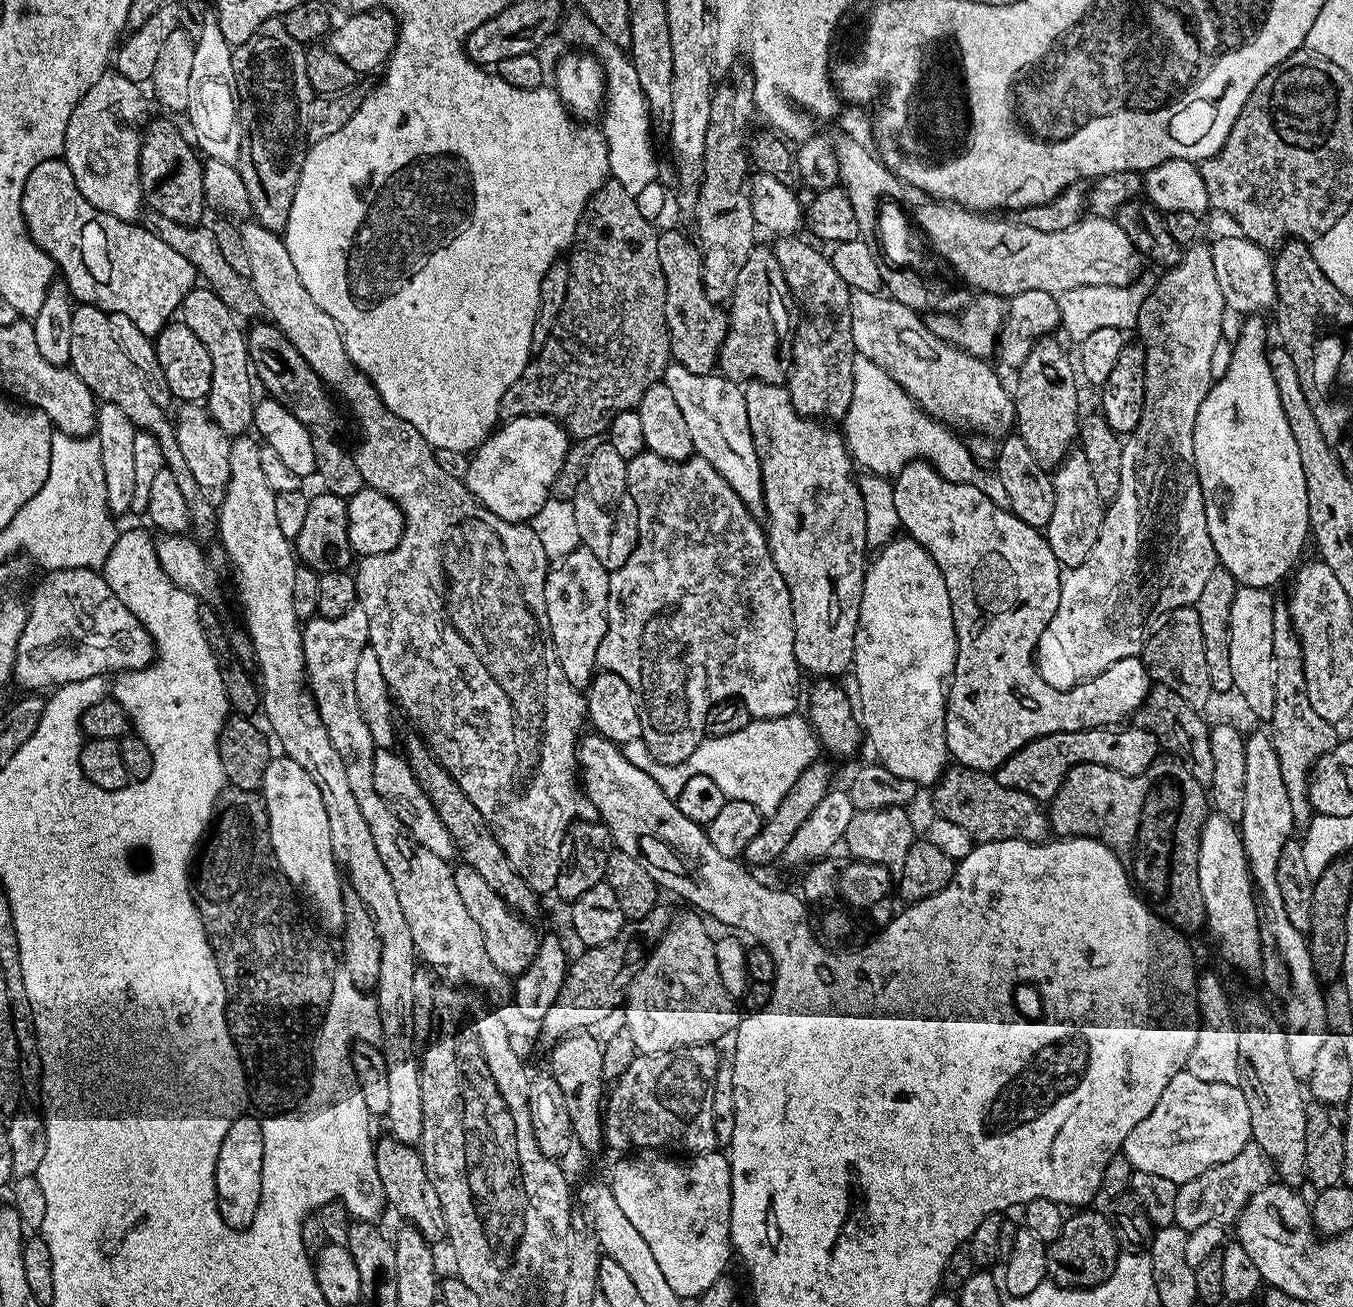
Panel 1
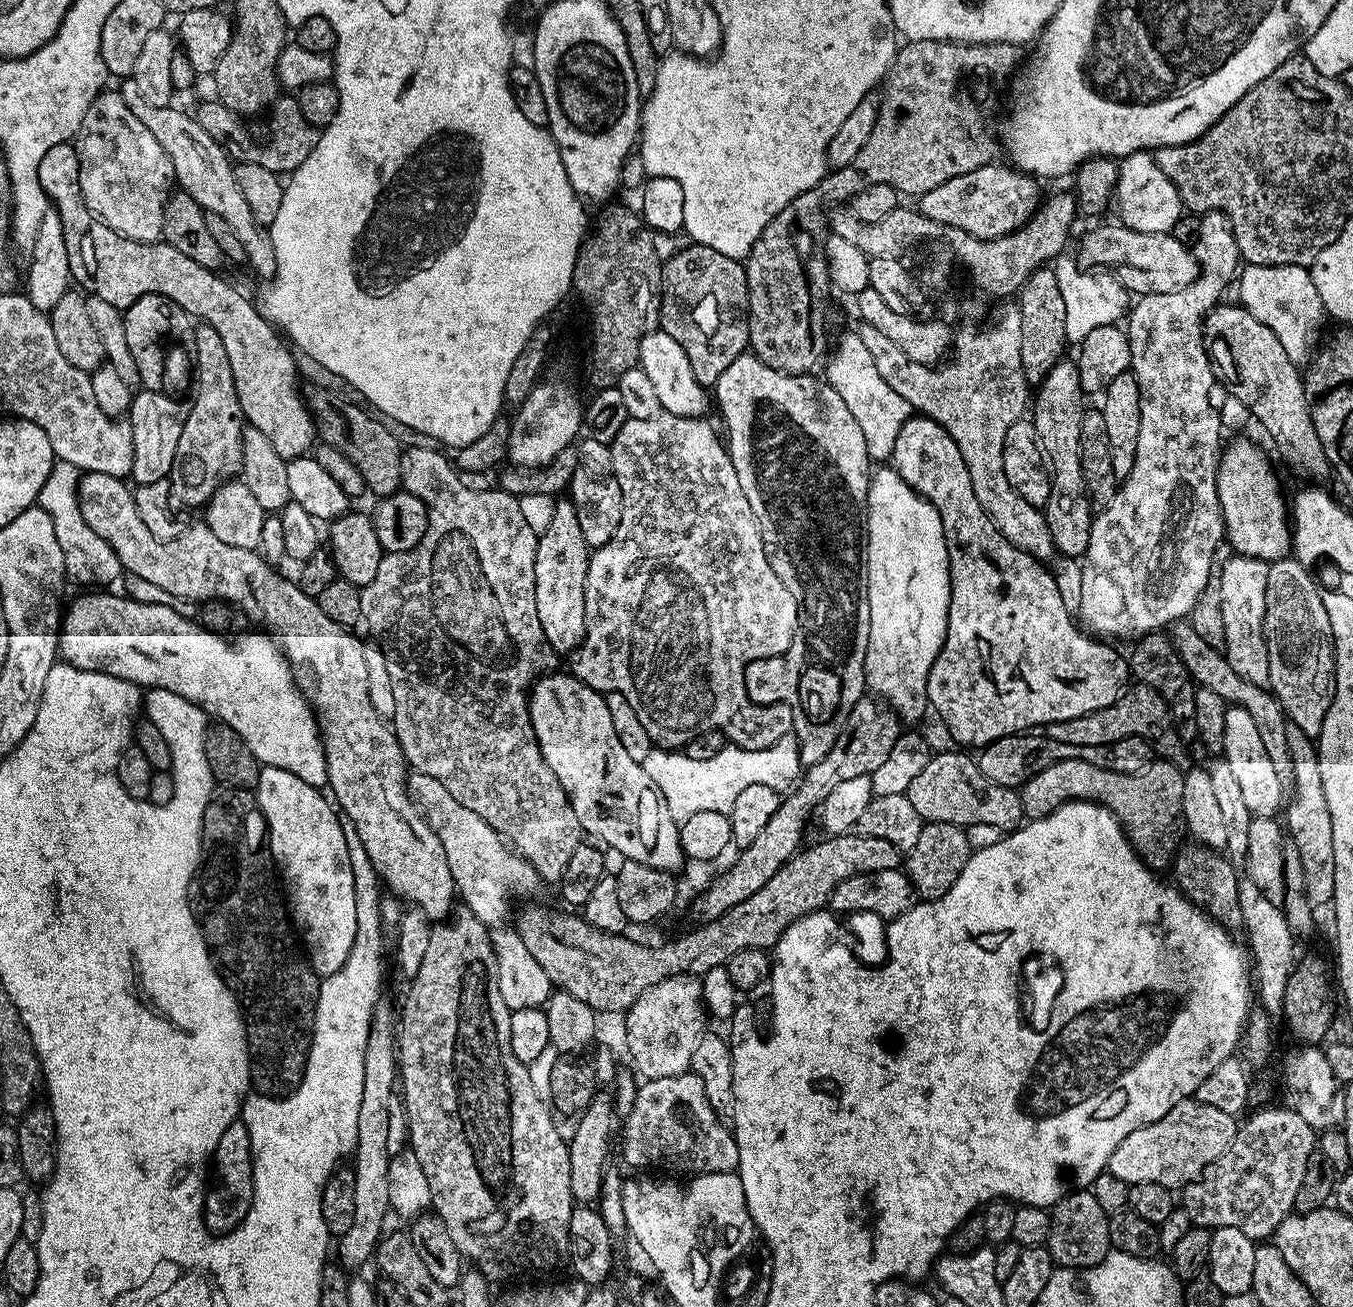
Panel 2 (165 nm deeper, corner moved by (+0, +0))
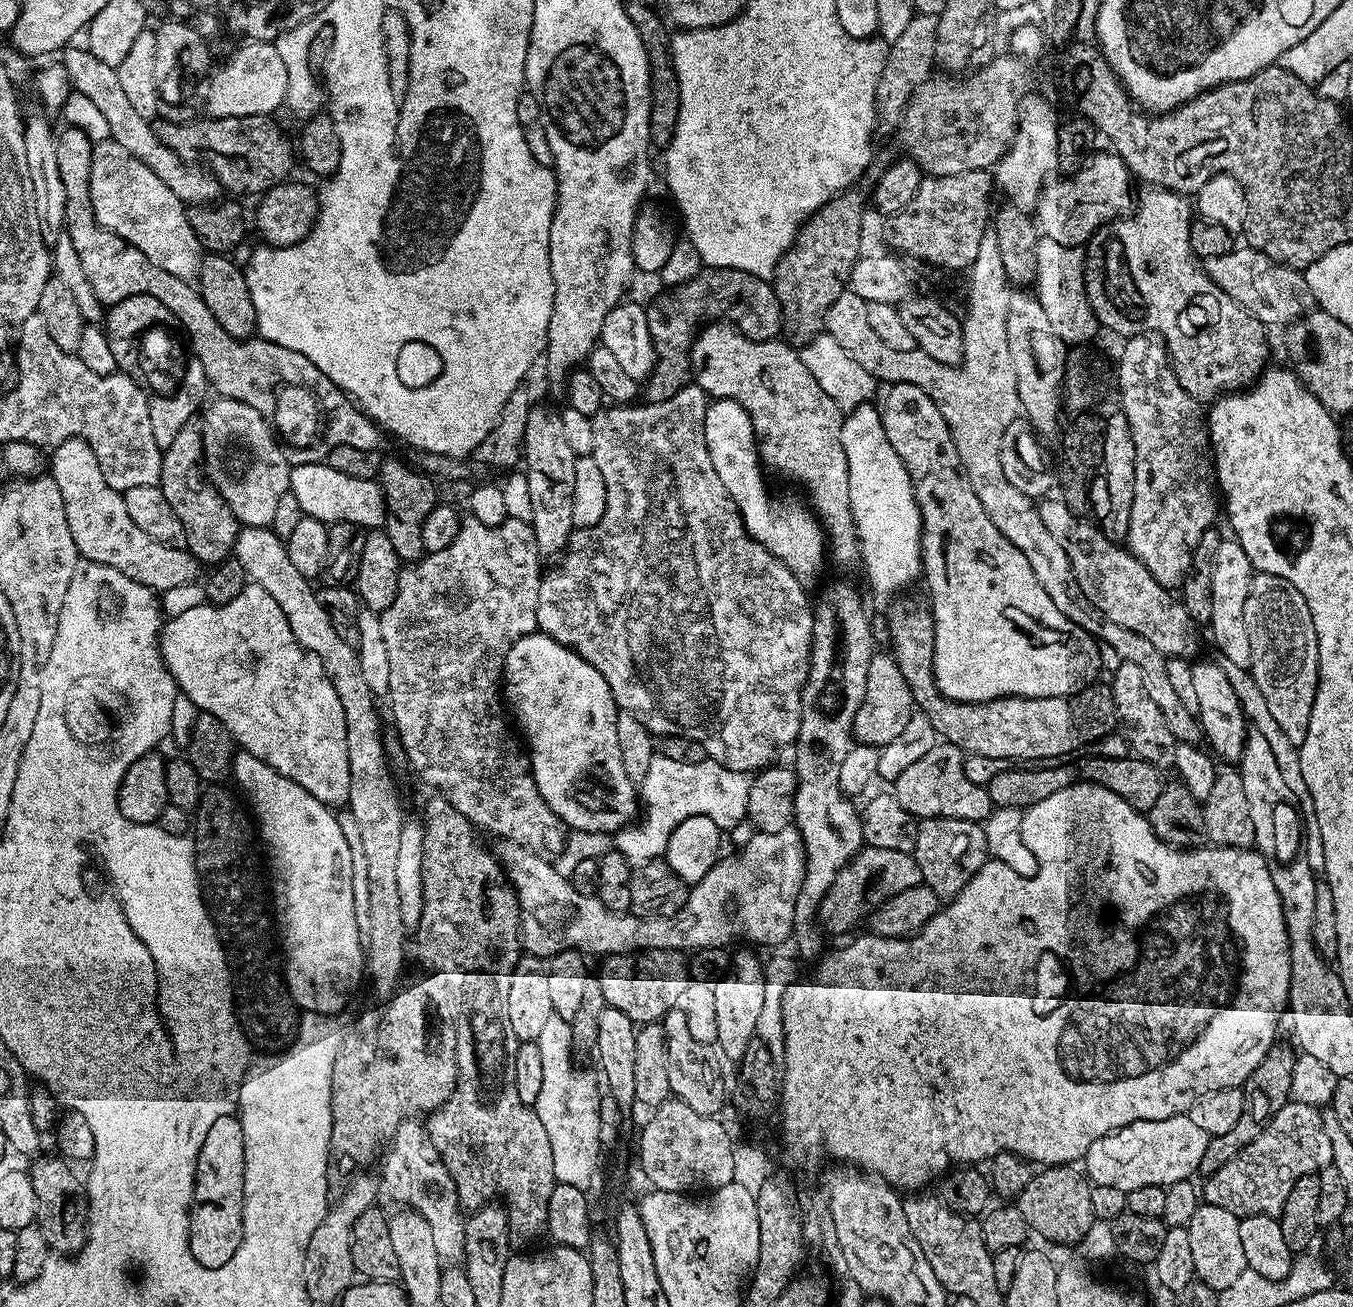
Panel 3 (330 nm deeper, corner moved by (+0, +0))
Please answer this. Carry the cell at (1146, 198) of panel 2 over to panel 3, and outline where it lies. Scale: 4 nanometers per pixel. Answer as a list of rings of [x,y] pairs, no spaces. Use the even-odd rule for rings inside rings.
[[[1111,150],[1098,153],[1093,160],[1085,159],[1075,172],[1060,179],[1064,180],[1053,179],[1045,183],[1040,192],[1040,201],[1034,209],[1034,220],[1039,231],[1054,238],[1056,242],[1087,245],[1089,236],[1094,235],[1098,228],[1125,215],[1133,207],[1133,181],[1130,179],[1128,167]]]

